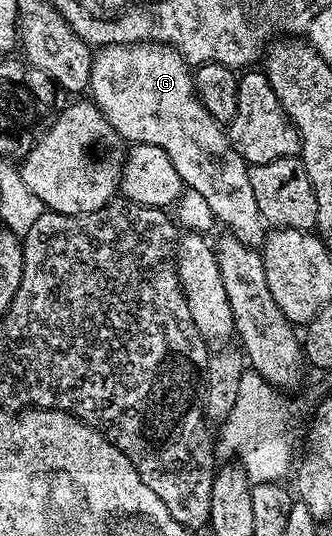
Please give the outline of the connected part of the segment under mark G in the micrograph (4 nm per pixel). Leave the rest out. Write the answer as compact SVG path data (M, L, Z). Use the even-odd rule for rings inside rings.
M149 41L147 43L111 43L108 47L101 47L93 54L92 72L90 73L90 99L95 103L96 107L106 117L106 121L110 121L110 125L120 134L121 139L129 144L141 143L142 145L158 145L158 149L162 149L162 153L166 153L166 157L170 157L174 169L178 169L178 177L183 181L185 188L192 188L198 193L202 193L206 197L206 202L213 210L213 217L217 224L225 223L227 230L234 238L245 243L247 247L253 249L263 248L264 237L266 234L266 224L262 213L258 213L258 201L254 201L254 189L250 189L250 177L248 176L249 164L245 163L244 158L232 147L231 141L228 139L228 132L225 124L218 123L214 117L210 117L210 113L202 105L202 101L196 95L196 81L194 78L193 68L181 57L175 49L168 46L167 43L157 43Z

